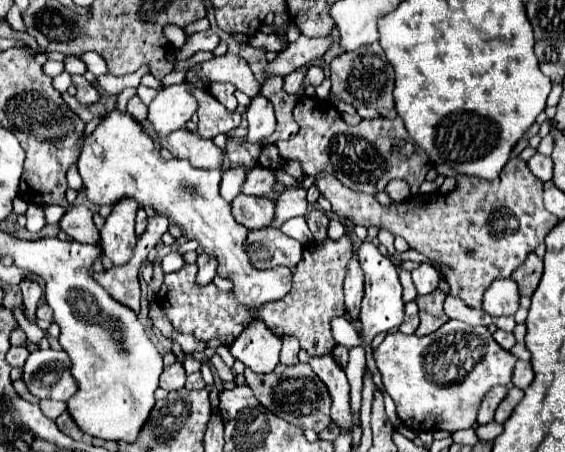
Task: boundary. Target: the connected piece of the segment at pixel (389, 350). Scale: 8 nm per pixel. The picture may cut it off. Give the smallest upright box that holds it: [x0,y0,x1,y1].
[374,320,516,432]

